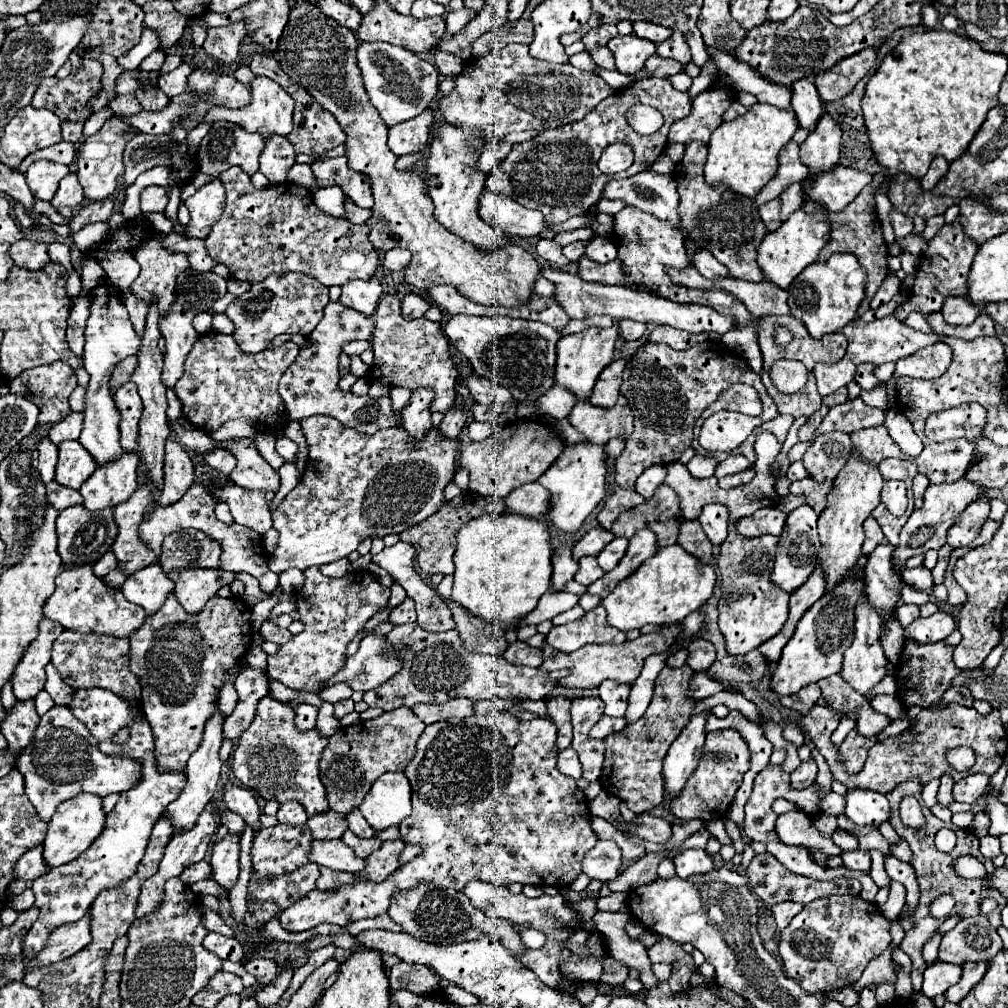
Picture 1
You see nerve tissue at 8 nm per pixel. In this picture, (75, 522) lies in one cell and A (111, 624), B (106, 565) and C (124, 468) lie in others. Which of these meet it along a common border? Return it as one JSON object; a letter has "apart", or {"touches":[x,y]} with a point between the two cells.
{"A":{"touches":[78,564]},"B":{"touches":[101,556]},"C":{"touches":[96,510]}}

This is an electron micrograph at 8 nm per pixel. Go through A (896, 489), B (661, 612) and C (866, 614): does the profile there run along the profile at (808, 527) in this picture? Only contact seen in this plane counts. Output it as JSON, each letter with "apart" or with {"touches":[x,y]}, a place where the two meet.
{"A":"apart","B":"apart","C":"apart"}

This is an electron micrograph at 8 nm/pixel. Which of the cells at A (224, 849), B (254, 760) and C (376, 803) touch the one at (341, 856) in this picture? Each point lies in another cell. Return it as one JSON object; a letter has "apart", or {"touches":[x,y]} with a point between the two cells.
{"A":"apart","B":"apart","C":"apart"}

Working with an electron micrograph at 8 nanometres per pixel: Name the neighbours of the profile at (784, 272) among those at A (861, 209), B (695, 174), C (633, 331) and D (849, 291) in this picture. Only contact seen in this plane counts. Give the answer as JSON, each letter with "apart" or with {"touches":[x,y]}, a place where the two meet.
{"A":{"touches":[827,233]},"B":{"touches":[756,256]},"C":"apart","D":{"touches":[799,273]}}

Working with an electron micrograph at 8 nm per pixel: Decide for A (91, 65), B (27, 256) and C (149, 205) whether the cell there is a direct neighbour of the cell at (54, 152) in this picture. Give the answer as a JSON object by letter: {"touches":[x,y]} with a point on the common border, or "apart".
{"A":{"touches":[70,141]},"B":"apart","C":"apart"}

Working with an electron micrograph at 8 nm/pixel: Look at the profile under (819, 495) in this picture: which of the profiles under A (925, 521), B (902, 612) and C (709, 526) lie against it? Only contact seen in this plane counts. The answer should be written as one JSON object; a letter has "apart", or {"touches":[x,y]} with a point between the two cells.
{"A":"apart","B":"apart","C":"apart"}

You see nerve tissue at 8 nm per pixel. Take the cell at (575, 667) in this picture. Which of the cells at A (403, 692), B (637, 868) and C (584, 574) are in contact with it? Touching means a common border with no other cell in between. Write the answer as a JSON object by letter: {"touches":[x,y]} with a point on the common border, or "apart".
{"A":{"touches":[560,669]},"B":"apart","C":"apart"}

